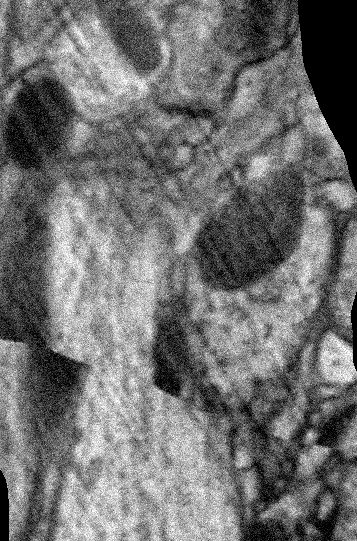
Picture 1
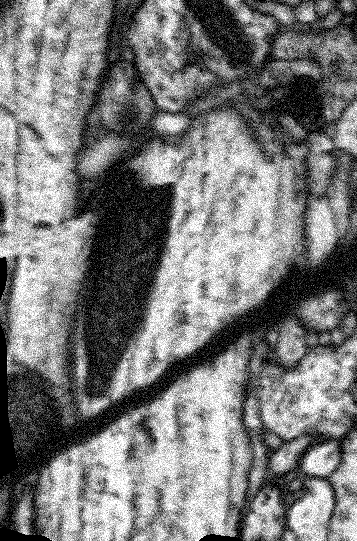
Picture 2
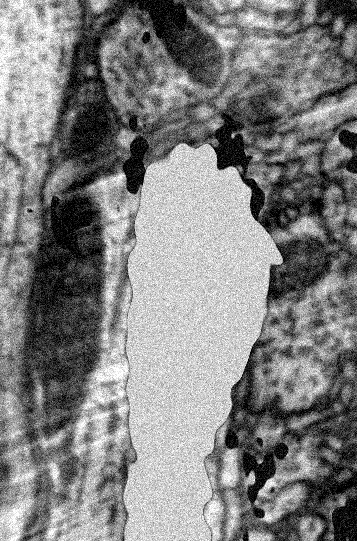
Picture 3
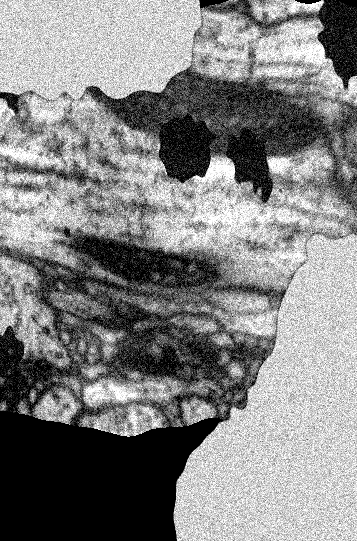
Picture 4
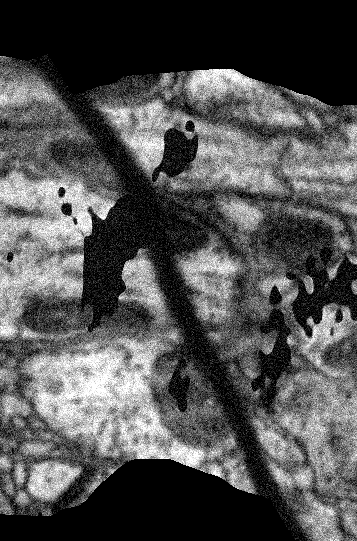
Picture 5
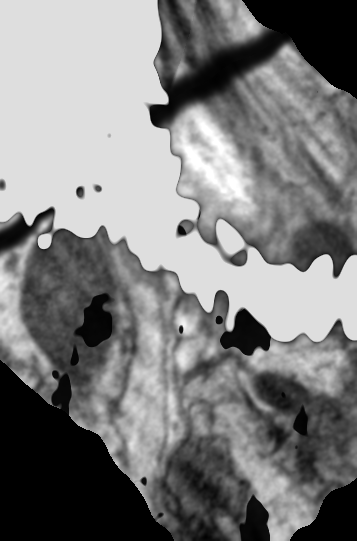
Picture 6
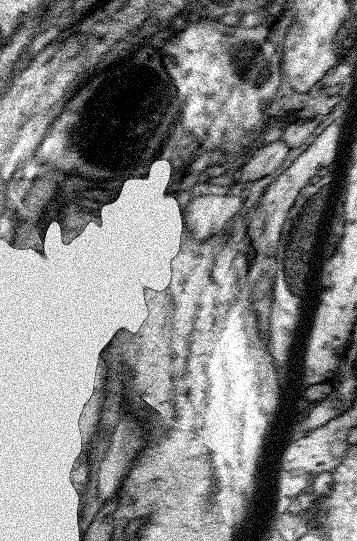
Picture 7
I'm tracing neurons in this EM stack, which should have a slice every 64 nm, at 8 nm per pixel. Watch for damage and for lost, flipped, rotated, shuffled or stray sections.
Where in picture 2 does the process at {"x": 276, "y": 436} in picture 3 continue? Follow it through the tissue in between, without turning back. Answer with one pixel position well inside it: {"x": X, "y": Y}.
{"x": 292, "y": 349}

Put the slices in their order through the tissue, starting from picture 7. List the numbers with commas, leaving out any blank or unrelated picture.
7, 6, 1, 5, 3, 2, 4

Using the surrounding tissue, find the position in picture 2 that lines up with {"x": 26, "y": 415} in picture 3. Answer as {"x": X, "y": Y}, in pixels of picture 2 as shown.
{"x": 70, "y": 382}

